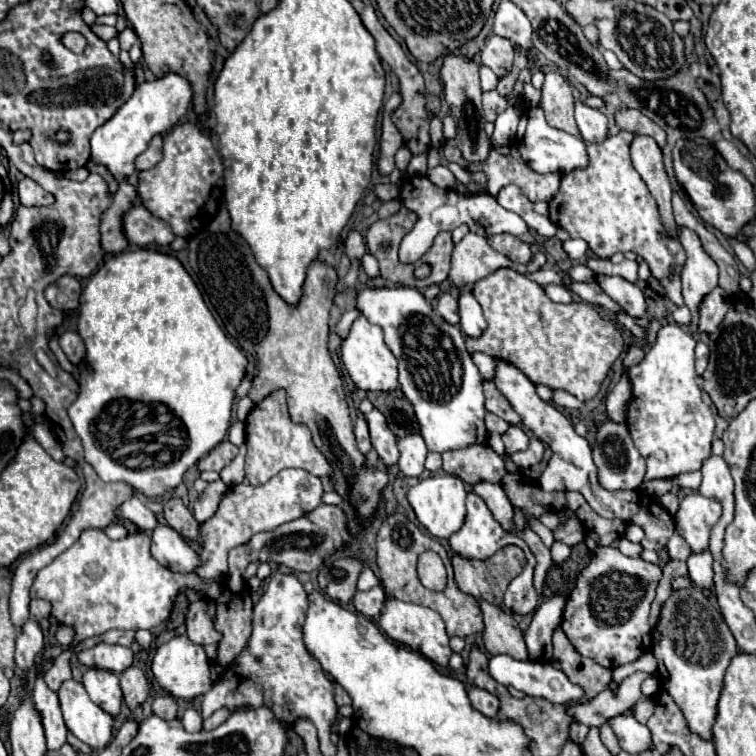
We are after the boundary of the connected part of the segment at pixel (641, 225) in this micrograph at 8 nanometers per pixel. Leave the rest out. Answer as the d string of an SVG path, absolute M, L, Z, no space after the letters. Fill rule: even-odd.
M622 131L608 137L604 143L586 143L590 165L588 169L576 169L562 177L560 191L550 201L550 219L558 227L566 229L570 237L584 239L598 259L610 259L614 253L626 251L640 255L648 263L652 277L664 287L668 299L682 307L680 269L684 267L684 247L680 245L678 235L668 237L654 197L632 167L632 139L634 133Z

